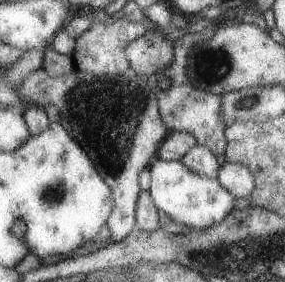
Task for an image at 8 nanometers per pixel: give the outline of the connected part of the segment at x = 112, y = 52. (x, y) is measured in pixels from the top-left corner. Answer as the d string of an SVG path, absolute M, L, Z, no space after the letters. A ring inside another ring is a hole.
M125 17L111 24L93 23L78 39L76 39L73 61L75 70L93 73L98 76L114 76L125 73L129 67L124 53L126 45L145 33L143 23L131 23Z

